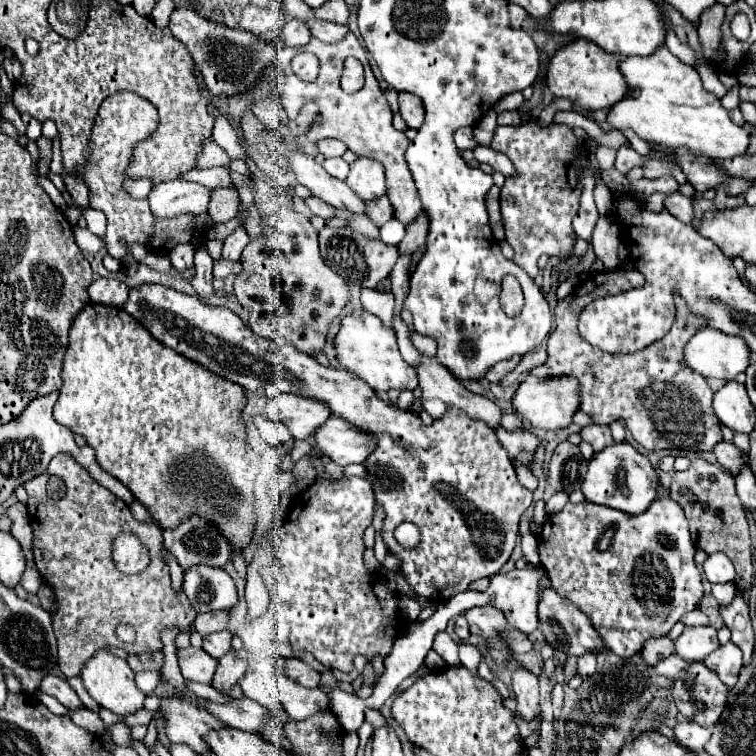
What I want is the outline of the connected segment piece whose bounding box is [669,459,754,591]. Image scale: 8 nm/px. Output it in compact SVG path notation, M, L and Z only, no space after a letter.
M693 459L687 471L673 475L669 495L683 507L695 545L707 553L725 553L737 571L737 589L749 591L754 577L751 535L747 515L735 493L733 475L729 475L729 471L725 471L719 465L707 463L703 459Z

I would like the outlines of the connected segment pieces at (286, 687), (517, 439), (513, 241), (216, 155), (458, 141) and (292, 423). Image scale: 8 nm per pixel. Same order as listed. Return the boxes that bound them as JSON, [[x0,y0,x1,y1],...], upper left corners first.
[[275,677,331,721],[497,425,539,465],[491,123,597,279],[195,137,229,171],[453,127,477,151],[265,393,331,439]]

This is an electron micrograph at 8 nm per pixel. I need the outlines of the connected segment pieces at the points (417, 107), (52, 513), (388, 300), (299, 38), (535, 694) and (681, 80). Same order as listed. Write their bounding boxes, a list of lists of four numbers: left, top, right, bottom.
[[398,91,425,129],[25,453,197,677],[361,289,395,327],[275,19,311,49],[513,665,539,721],[605,45,749,159]]

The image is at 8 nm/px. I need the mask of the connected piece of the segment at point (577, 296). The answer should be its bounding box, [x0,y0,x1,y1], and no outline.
[529,269,721,451]

